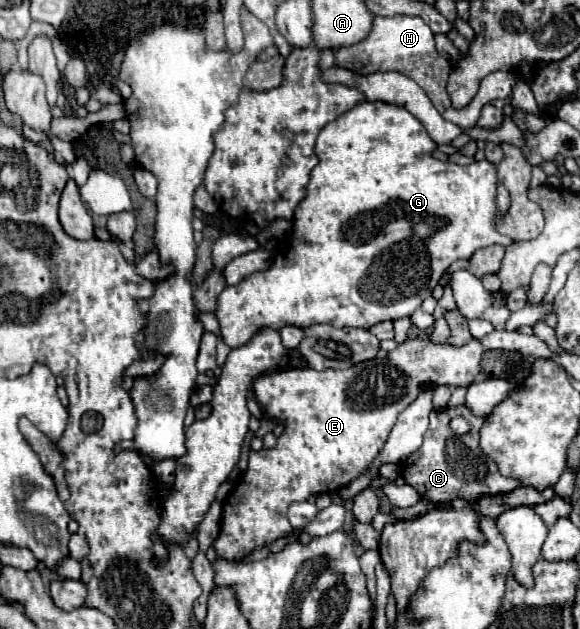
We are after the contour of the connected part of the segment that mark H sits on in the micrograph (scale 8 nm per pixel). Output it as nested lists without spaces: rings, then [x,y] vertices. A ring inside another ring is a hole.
[[[375,16],[373,30],[367,36],[367,40],[335,50],[335,64],[337,64],[337,68],[347,68],[347,70],[363,74],[363,76],[373,74],[373,72],[387,72],[387,70],[401,72],[401,74],[413,78],[425,90],[425,94],[431,98],[433,106],[439,112],[445,112],[447,108],[451,108],[451,100],[445,90],[449,72],[451,72],[451,64],[449,64],[449,60],[439,56],[439,52],[435,50],[433,32],[421,18]]]

